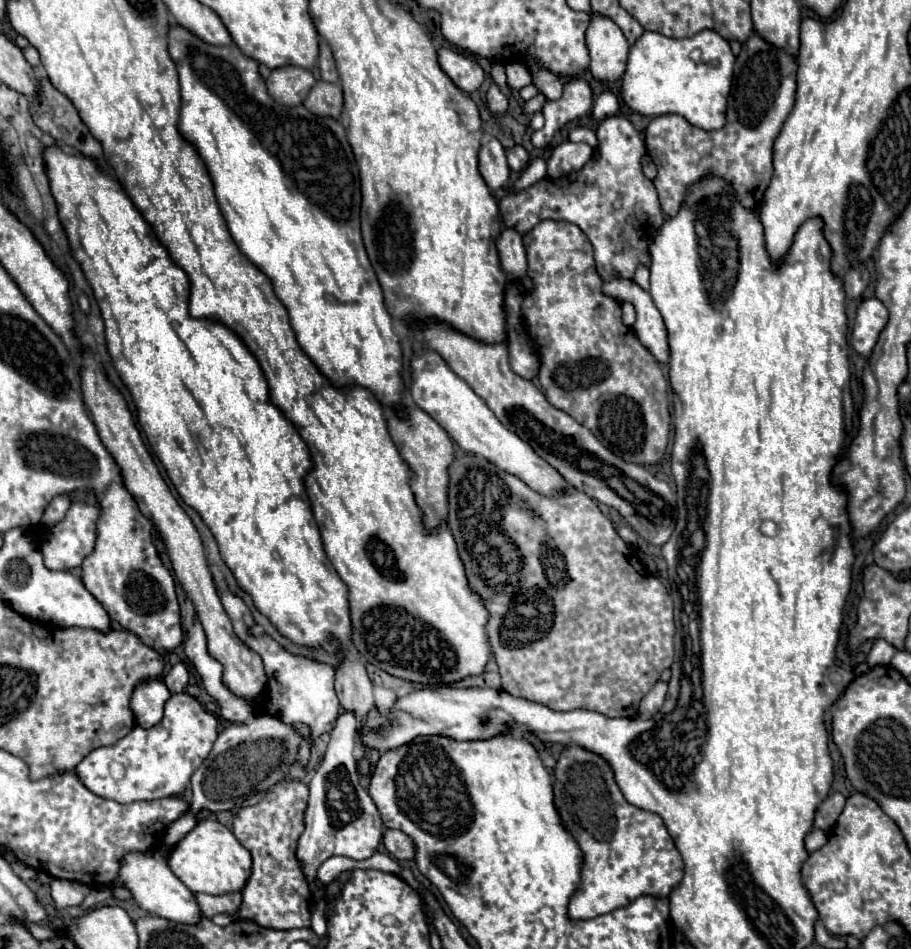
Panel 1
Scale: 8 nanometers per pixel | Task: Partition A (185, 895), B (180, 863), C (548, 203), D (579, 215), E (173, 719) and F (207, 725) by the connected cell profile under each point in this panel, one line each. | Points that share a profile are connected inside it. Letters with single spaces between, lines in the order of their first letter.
A
B
C D
E F

